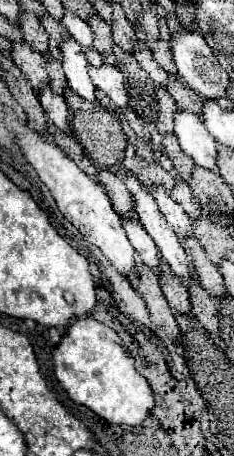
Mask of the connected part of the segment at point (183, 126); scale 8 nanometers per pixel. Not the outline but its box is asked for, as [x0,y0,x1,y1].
[174,109,216,171]

